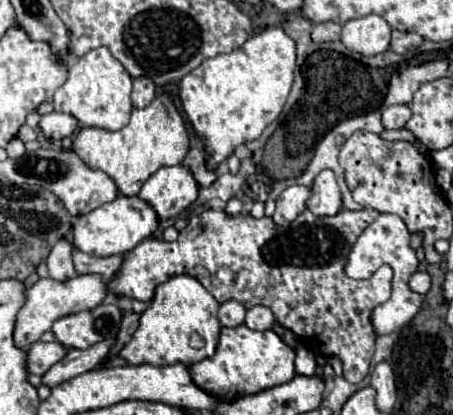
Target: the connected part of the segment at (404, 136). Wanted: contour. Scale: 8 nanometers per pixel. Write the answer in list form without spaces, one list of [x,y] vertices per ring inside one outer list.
[[[402,128],[402,130],[384,130],[380,136],[384,140],[408,140],[408,142],[416,142],[414,134],[410,130],[406,130],[406,128]]]

